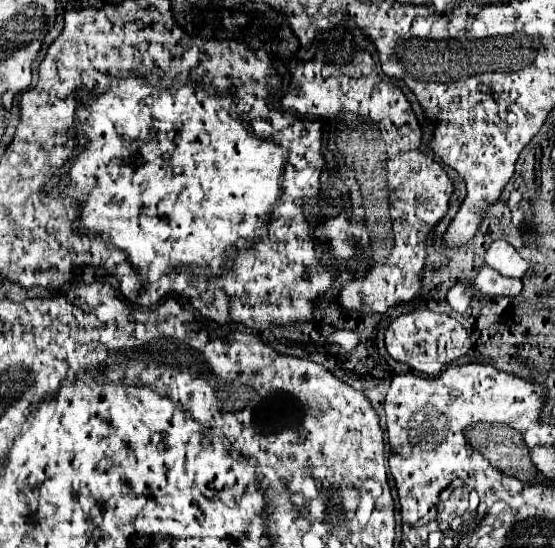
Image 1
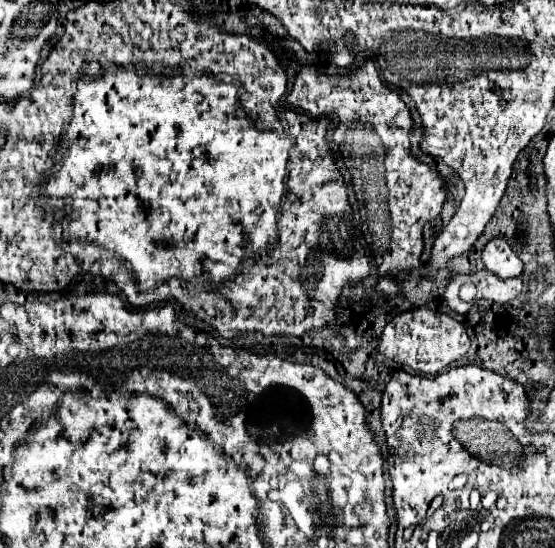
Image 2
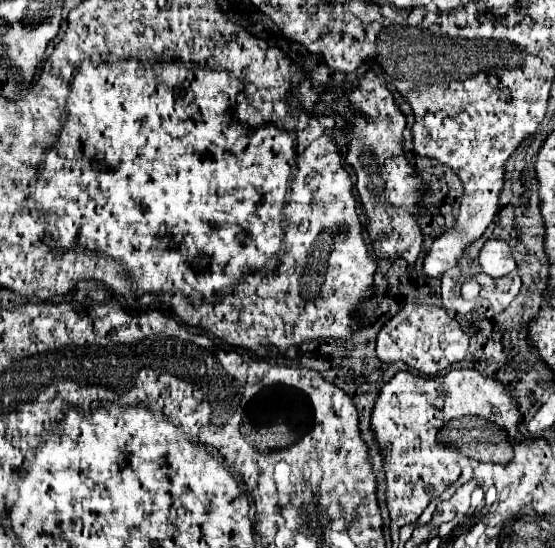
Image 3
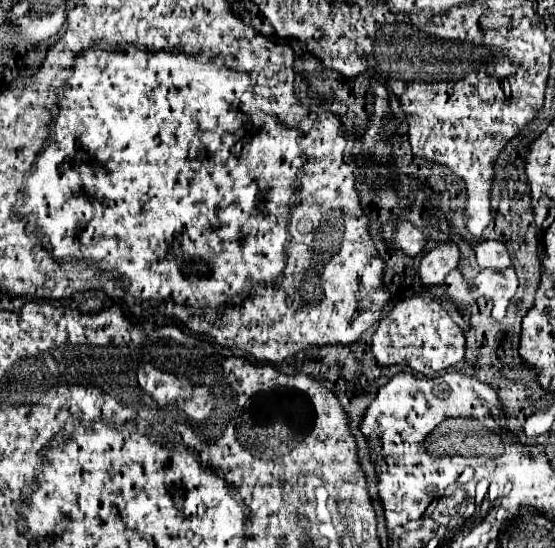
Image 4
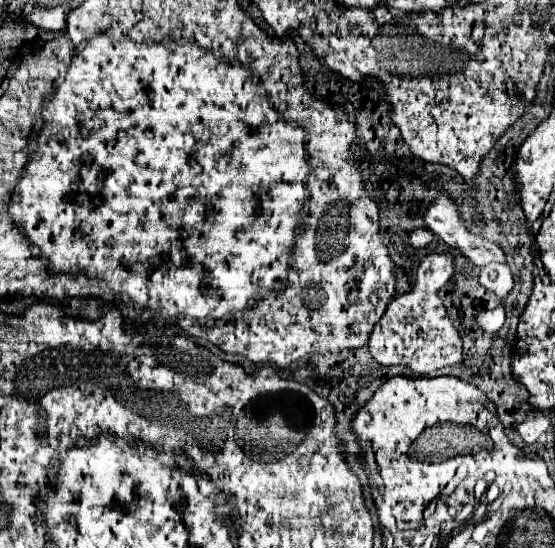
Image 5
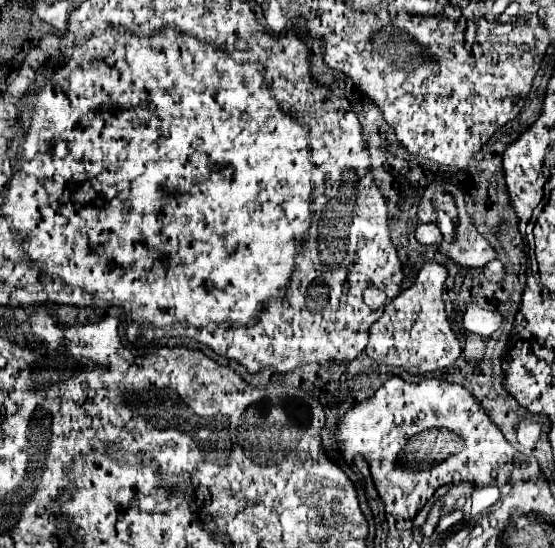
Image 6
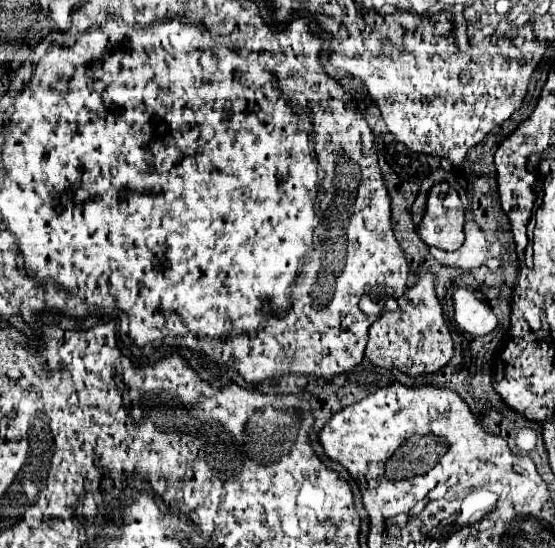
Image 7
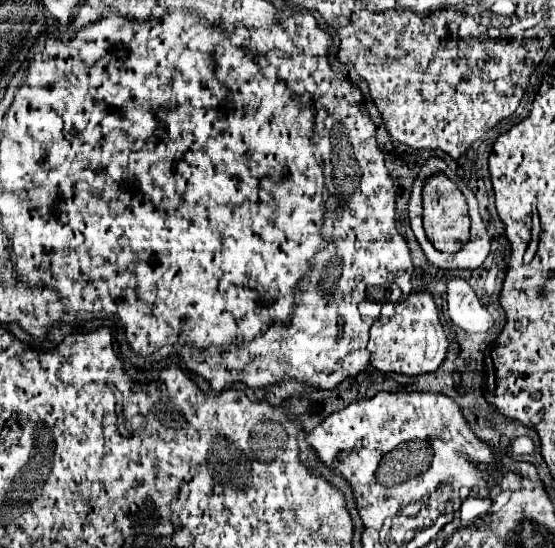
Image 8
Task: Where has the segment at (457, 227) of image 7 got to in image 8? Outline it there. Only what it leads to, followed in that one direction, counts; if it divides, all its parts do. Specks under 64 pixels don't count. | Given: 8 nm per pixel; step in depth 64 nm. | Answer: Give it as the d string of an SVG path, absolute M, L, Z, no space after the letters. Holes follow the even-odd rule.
M442 172L426 178L423 187L423 227L428 240L440 252L458 252L470 238L470 216L466 208L466 200L458 186Z

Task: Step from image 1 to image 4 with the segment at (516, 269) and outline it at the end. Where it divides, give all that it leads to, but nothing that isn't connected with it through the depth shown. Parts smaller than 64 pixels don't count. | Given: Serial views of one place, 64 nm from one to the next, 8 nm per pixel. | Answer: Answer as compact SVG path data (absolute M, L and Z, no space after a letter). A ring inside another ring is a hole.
M484 240L484 242L476 242L472 246L478 266L480 268L496 268L496 270L504 270L510 266L510 256L508 250L502 242L498 240Z

